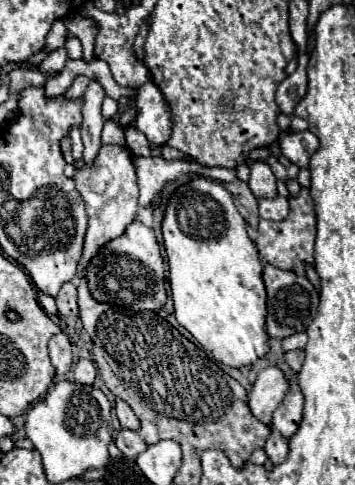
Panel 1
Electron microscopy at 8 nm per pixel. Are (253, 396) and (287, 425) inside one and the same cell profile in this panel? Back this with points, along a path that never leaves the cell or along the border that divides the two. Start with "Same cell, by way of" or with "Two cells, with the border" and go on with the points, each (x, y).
Two cells, with the border (271, 426), (274, 411), (280, 406), (289, 389), (288, 380), (284, 372), (281, 372), (276, 364)

